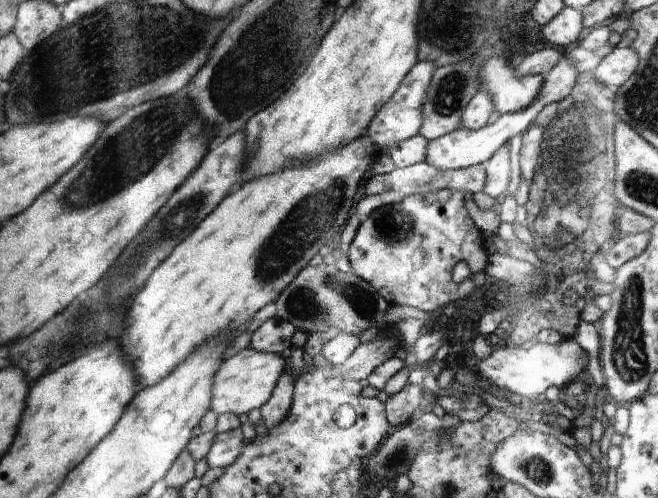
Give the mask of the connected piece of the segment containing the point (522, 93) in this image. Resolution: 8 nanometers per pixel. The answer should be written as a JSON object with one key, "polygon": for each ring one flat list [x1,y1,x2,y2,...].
{"polygon":[[492,58,486,62,486,66,484,66,484,70,480,72,482,74,482,83,483,85,492,92,492,98,494,98,494,106,495,110,498,110,501,114,504,113,514,113,518,112,518,110,524,110,527,108,528,104,532,104,532,102,536,101,538,98,538,90,540,90,540,86,546,83,546,79,541,74,519,74,514,71,512,67,512,60,508,60,508,64,504,70,500,70,497,73,497,64,496,64,496,74,492,74]]}

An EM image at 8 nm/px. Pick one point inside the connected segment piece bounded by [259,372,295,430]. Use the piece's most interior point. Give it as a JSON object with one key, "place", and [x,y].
{"place":[276,409]}

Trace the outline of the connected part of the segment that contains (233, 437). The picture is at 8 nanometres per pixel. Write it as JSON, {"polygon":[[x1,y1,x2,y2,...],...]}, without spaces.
{"polygon":[[241,429,232,430,231,433,217,433,215,442,206,457,209,468,219,466,223,470,228,469,230,465,238,460,245,445,246,440]]}

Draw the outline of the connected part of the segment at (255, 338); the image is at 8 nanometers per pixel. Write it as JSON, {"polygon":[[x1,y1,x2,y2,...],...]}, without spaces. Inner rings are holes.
{"polygon":[[274,316,266,320,258,330,252,334,250,348,261,353,284,352,292,348,292,335,297,329,285,319]]}

